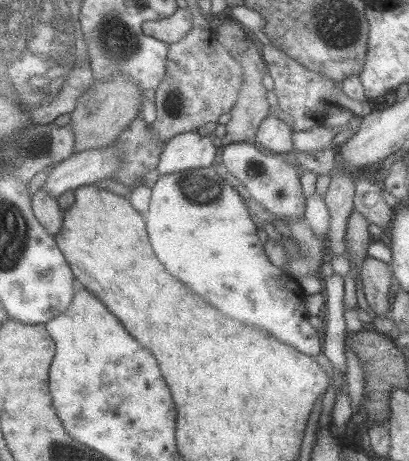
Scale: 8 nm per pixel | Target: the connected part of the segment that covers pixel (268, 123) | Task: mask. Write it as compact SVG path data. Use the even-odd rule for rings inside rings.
M270 113L259 124L260 127L255 135L258 147L279 154L293 150L292 134L294 131L288 124Z

